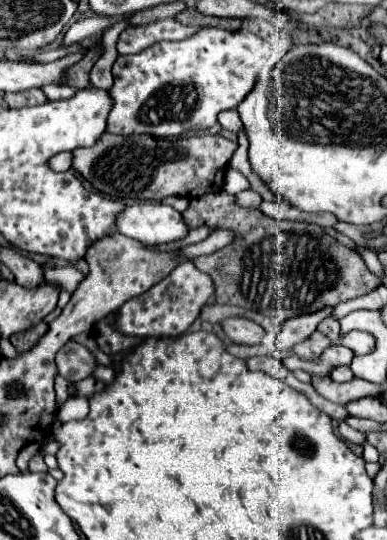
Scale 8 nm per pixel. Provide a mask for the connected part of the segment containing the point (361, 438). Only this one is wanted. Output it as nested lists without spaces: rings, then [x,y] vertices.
[[[341,421],[341,423],[339,423],[339,427],[341,427],[341,433],[343,433],[343,437],[345,437],[347,441],[357,443],[357,445],[363,445],[363,443],[367,441],[367,435],[365,435],[365,433],[351,429],[351,427],[349,427],[345,421]]]

